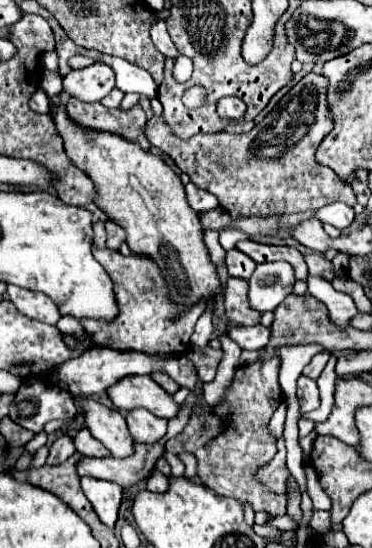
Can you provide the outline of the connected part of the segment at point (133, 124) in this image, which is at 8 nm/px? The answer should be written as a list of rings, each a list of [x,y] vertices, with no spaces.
[[[70,98],[66,108],[68,108],[68,116],[74,122],[94,130],[120,134],[126,140],[138,142],[140,146],[144,146],[144,150],[150,150],[150,142],[146,140],[144,134],[146,114],[140,104],[122,110],[122,108],[106,108],[102,104],[88,104],[88,102],[80,102],[78,98]]]

